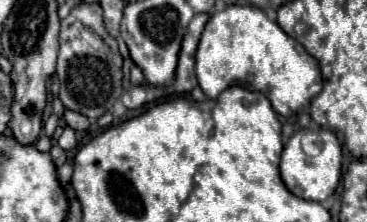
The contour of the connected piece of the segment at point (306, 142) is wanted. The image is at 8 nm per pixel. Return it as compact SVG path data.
M300 129L290 137L280 161L280 175L286 187L304 199L324 201L342 179L342 145L330 129Z

